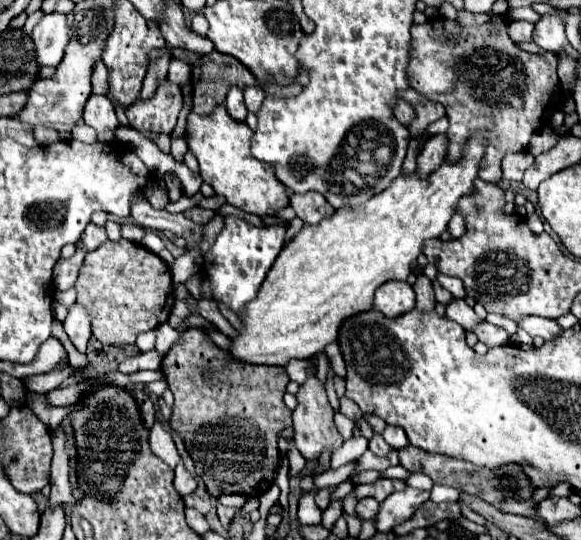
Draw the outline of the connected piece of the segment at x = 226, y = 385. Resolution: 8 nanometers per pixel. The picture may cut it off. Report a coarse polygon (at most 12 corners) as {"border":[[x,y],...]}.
{"border":[[190,328],[164,356],[170,426],[208,492],[274,484],[284,368]]}

